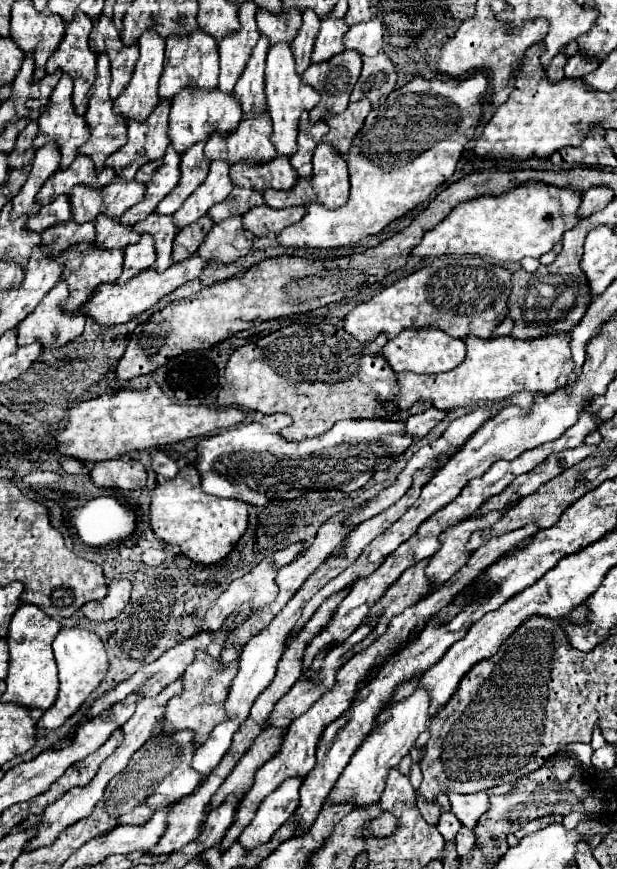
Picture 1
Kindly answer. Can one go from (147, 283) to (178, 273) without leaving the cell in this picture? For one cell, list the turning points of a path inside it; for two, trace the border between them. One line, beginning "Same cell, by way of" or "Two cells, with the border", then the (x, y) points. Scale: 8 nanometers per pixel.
Same cell, by way of (162, 279)

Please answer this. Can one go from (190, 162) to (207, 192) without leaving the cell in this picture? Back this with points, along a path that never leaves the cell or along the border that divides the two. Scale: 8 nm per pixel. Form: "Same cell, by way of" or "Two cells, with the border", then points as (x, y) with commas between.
Two cells, with the border (173, 215), (179, 208), (181, 208), (183, 202), (185, 202), (185, 200), (205, 181), (205, 178), (209, 173), (209, 166), (212, 164), (212, 161)

